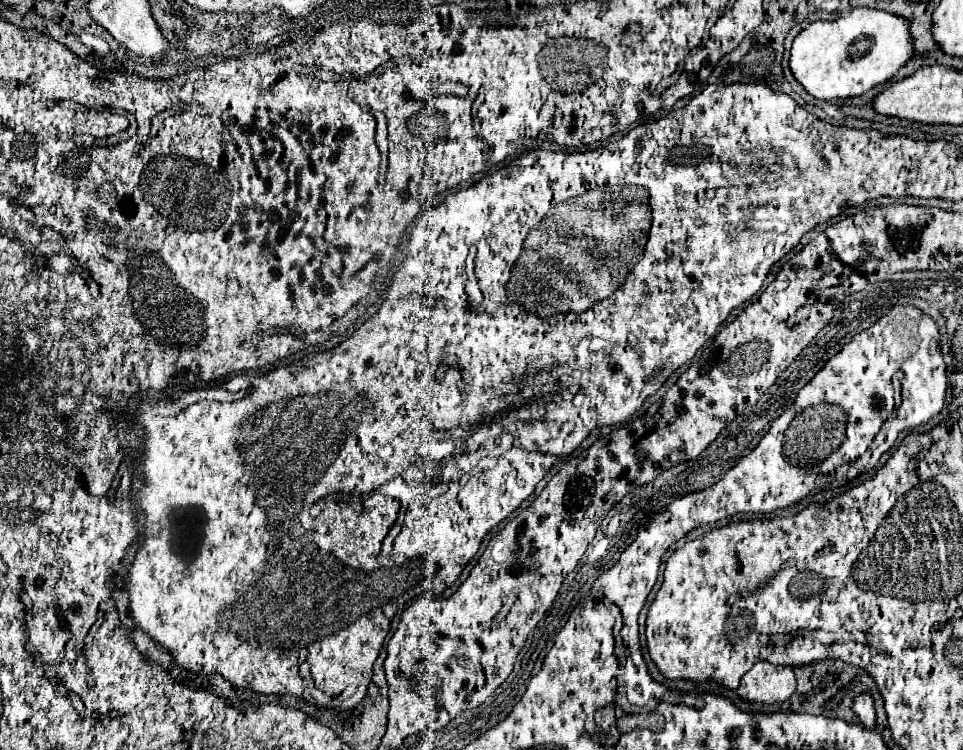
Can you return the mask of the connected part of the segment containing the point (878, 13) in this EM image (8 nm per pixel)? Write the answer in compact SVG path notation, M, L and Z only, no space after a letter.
M856 7L838 15L834 21L814 21L798 33L790 51L790 69L812 97L846 99L884 85L912 59L914 39L906 17L882 9Z

